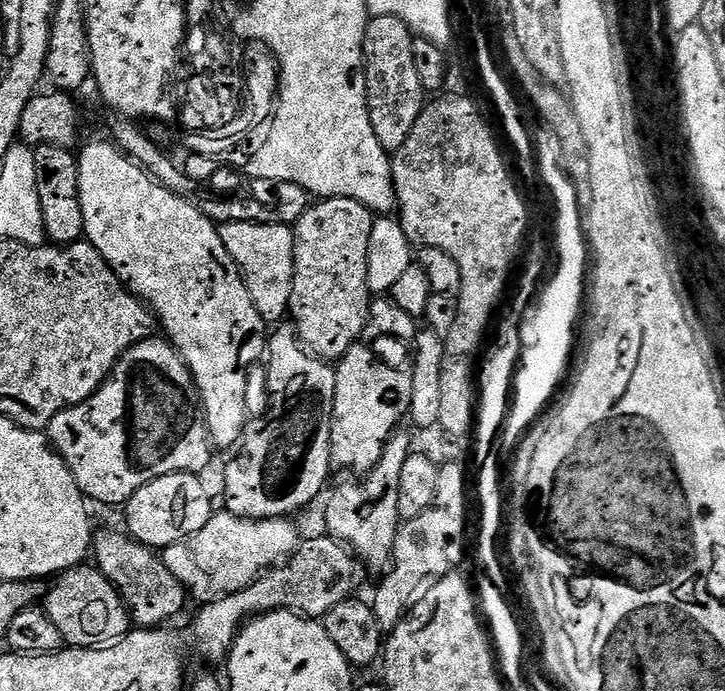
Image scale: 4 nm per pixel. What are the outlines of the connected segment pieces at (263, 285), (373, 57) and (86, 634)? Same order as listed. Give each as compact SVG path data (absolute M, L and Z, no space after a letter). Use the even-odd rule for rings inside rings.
M234 222L219 225L220 237L234 262L240 268L244 285L254 302L254 310L265 325L276 326L289 315L290 294L294 290L294 232L286 224L247 224Z
M372 16L369 19L364 35L364 73L370 126L374 126L378 142L382 142L389 154L394 154L410 138L410 130L414 130L414 122L418 122L426 103L426 93L414 64L414 33L402 18Z
M69 568L67 572L59 573L51 584L43 597L42 611L50 618L50 622L54 622L54 626L58 626L65 645L74 648L106 648L128 635L128 608L111 580L105 578L99 568Z

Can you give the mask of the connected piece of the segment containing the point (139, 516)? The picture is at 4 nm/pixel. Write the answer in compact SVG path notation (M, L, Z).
M175 472L138 489L122 508L128 519L128 535L147 548L163 550L182 542L182 538L190 534L198 534L198 530L202 530L202 526L206 526L214 514L212 500L200 479L199 475L190 472Z

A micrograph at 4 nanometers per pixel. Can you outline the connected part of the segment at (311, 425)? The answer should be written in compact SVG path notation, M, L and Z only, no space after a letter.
M277 327L266 345L268 388L272 391L268 413L264 420L253 419L244 429L237 456L224 468L223 507L247 520L295 517L295 512L314 503L316 495L325 491L328 471L334 468L330 426L335 367L305 351L295 331L284 327Z

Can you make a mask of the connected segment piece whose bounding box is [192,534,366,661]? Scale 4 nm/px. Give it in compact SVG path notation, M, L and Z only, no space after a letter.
M327 534L305 539L290 559L263 572L250 586L203 605L192 620L192 636L200 640L200 656L204 660L223 661L232 651L232 643L249 620L265 612L299 612L309 618L323 618L338 602L355 597L366 569L351 548Z

